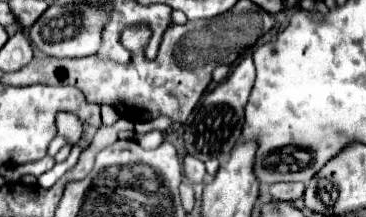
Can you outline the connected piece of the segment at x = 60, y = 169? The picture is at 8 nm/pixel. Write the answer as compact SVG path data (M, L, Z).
M75 144L73 148L71 148L71 154L67 156L67 160L63 160L63 162L59 162L59 164L55 164L49 172L45 172L45 174L41 174L39 178L37 178L37 184L39 186L43 186L43 188L51 188L69 168L73 168L75 164L77 164L77 158L79 158L79 154L81 154L81 148Z

